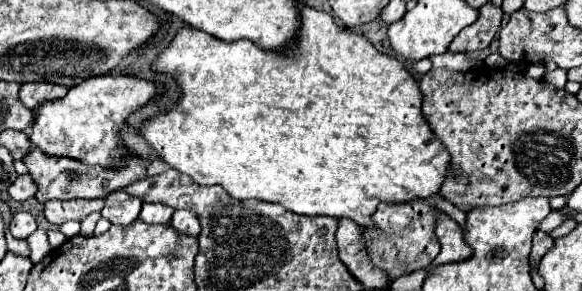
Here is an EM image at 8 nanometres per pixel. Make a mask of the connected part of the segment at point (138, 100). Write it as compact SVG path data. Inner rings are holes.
M91 76L79 86L69 88L65 98L43 102L41 106L37 106L37 110L33 110L35 122L31 126L33 132L29 132L29 140L49 156L69 156L77 158L83 164L99 164L109 168L121 156L123 142L117 134L127 116L139 106L147 104L149 98L159 92L161 86L133 76Z

